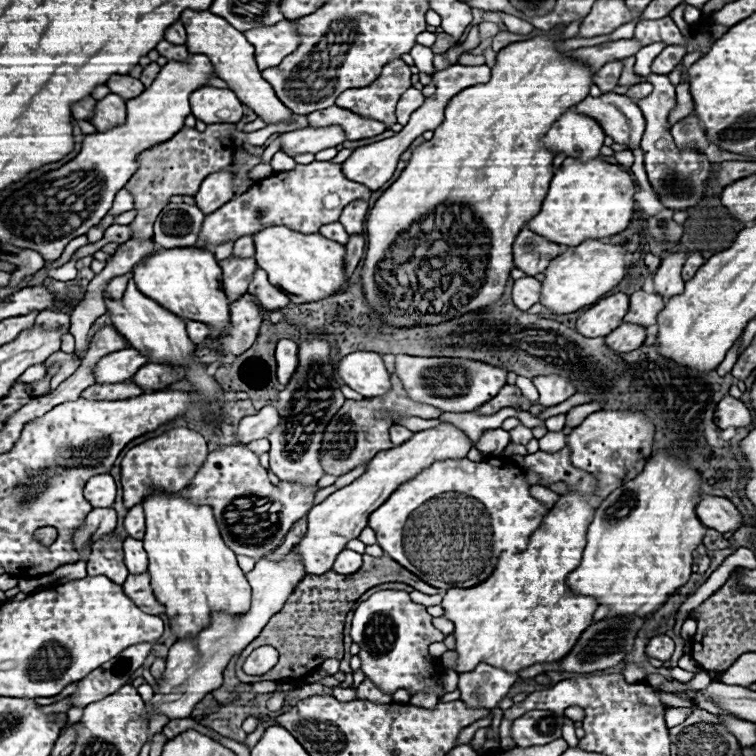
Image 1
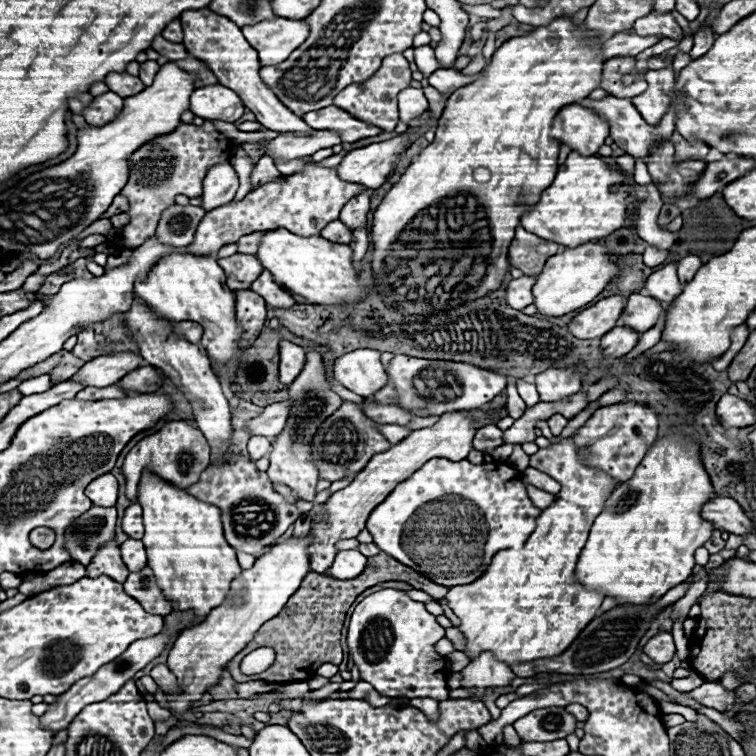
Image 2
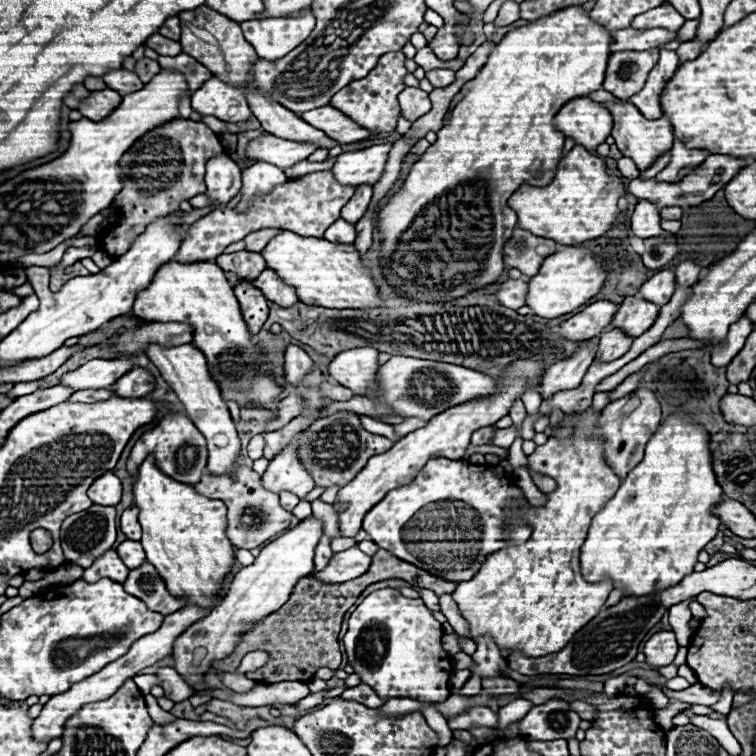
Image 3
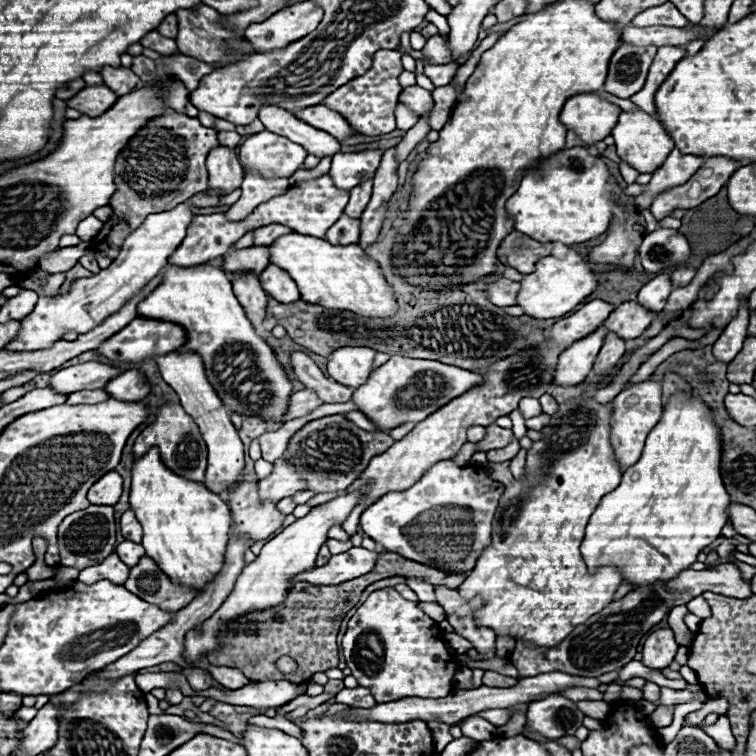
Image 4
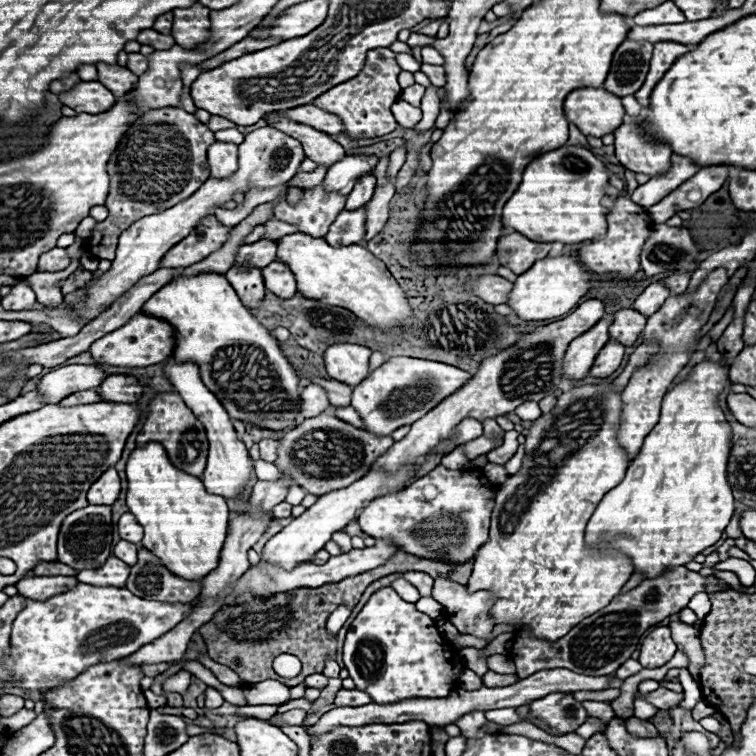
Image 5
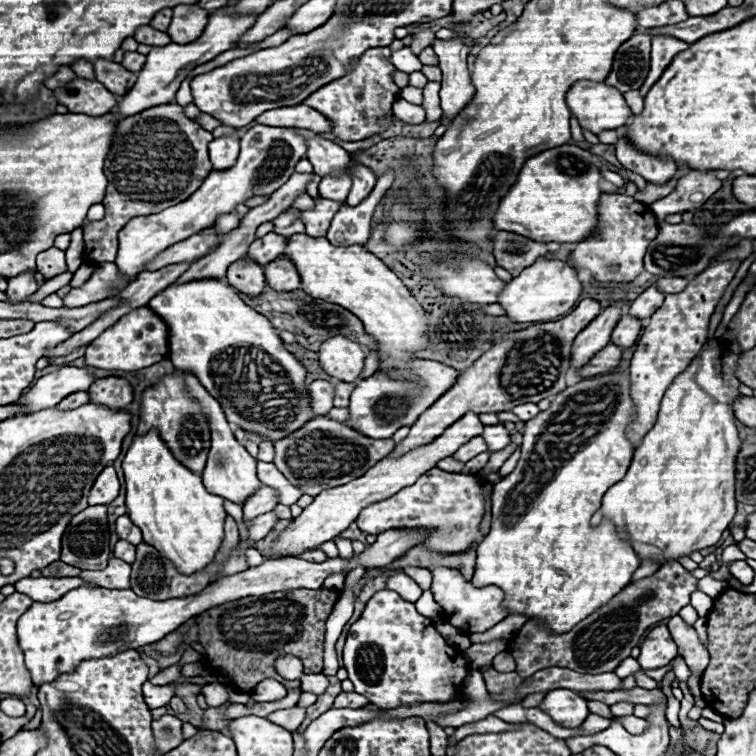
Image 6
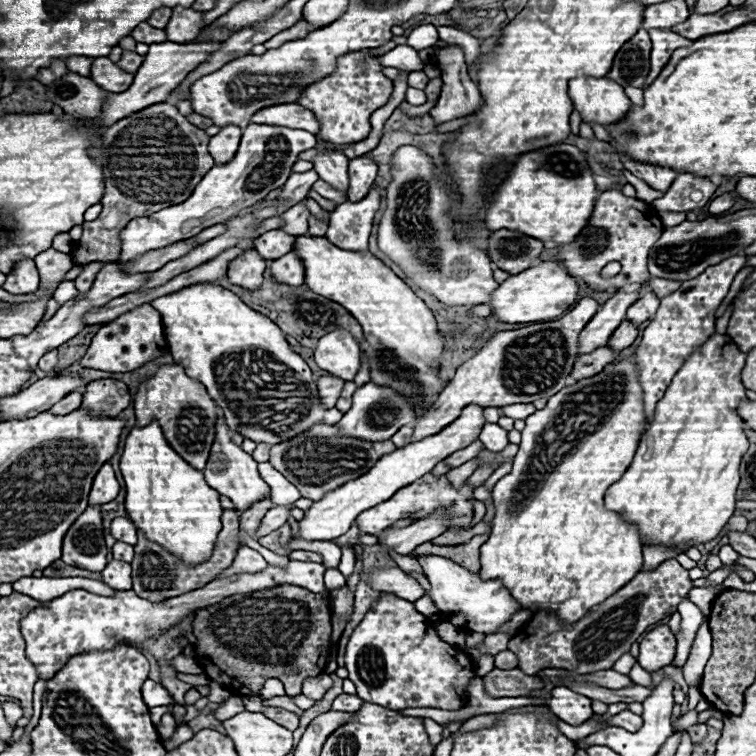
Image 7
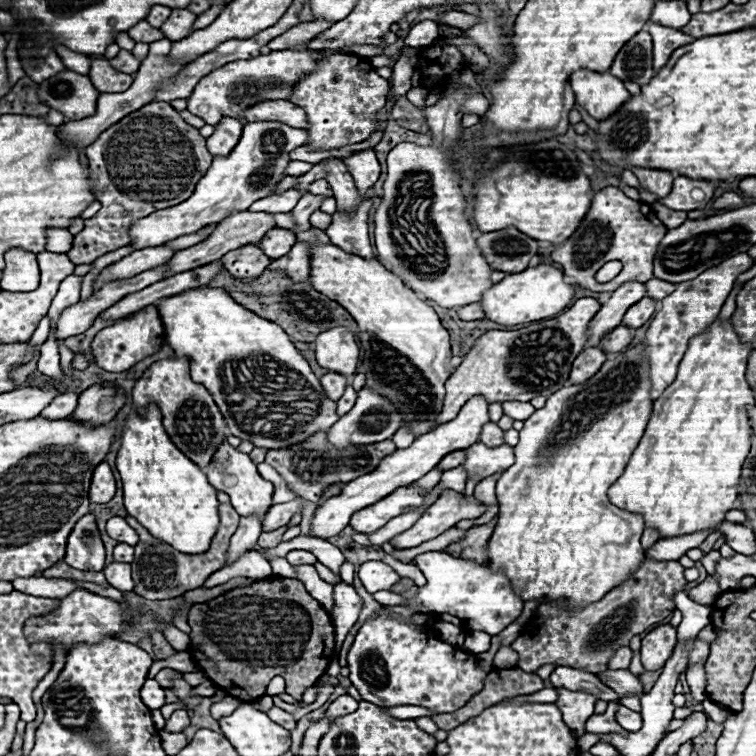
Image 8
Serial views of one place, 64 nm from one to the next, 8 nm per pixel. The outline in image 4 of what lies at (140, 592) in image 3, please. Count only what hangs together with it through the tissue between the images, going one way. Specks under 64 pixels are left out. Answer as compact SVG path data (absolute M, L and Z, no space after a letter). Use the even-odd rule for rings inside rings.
M142 556L138 566L130 568L130 578L124 582L126 590L140 596L142 600L156 604L166 612L176 612L182 606L190 604L196 596L194 590L186 590L184 586L174 586L162 570L150 558Z

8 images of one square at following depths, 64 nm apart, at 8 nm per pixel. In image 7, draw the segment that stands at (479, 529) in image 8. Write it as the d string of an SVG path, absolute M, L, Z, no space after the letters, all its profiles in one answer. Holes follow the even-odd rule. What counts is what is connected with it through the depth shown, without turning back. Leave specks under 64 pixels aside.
M488 534L482 536L474 536L468 544L462 546L434 546L430 542L418 546L410 556L412 558L424 558L424 556L442 556L442 558L450 558L452 562L468 568L470 572L478 572L480 568L480 546L482 542L486 542Z

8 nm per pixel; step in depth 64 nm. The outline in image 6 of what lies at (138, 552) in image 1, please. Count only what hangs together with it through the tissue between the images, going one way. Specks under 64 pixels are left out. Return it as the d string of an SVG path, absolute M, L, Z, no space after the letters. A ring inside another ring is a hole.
M118 540L118 544L114 546L114 556L132 564L134 556L136 556L136 546L130 544L130 542L126 542L126 540Z

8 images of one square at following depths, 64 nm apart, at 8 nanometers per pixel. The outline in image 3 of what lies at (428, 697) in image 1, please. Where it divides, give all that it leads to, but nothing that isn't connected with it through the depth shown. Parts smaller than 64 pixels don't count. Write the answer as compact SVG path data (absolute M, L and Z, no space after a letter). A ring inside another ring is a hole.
M424 704L422 714L424 714L428 726L438 732L438 736L440 736L440 746L446 746L446 744L452 740L452 732L450 732L448 726L446 726L446 718L444 718L442 714L438 714L438 710L432 708L430 704Z

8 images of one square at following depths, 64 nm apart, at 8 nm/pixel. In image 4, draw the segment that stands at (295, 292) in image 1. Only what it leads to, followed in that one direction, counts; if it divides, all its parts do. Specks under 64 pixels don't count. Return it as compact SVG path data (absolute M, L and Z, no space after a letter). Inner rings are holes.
M290 232L276 238L268 248L270 264L276 264L290 274L290 278L298 284L302 300L308 304L350 310L372 318L386 318L398 310L392 290L380 274L380 266L370 260L358 244L334 246L322 238Z

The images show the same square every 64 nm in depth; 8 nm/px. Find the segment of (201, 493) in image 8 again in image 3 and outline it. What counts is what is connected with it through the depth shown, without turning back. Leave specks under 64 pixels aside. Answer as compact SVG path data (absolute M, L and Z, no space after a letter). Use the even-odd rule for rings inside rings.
M146 458L138 468L134 484L134 504L140 508L138 520L144 530L140 542L146 550L146 558L158 570L170 594L184 598L186 606L196 604L202 608L210 608L218 600L226 576L232 572L234 566L234 548L226 538L226 506L218 500L196 494L190 484L180 484L162 474L154 466L154 458Z

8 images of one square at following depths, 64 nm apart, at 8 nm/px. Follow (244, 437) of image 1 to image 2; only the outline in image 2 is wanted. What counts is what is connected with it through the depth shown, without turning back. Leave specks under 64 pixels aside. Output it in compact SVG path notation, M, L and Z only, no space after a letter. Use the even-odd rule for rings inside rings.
M276 402L276 404L266 406L260 416L250 418L246 422L250 436L272 438L272 436L280 434L284 428L284 422L288 418L288 410L290 410L290 402Z

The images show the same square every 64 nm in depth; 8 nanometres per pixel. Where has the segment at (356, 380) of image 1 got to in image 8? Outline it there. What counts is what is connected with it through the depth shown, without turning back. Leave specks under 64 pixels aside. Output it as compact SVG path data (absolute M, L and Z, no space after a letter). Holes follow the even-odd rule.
M344 326L326 330L318 334L318 338L314 340L314 348L316 348L316 362L322 368L326 368L328 372L342 374L346 378L354 376L360 348L350 330L346 330Z

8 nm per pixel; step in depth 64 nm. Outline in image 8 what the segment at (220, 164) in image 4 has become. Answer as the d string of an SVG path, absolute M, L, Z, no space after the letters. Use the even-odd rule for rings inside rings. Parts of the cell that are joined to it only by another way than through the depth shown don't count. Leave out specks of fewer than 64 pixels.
M224 118L220 124L216 124L216 132L208 138L208 150L214 156L226 156L238 144L240 134L242 134L242 124L234 118Z

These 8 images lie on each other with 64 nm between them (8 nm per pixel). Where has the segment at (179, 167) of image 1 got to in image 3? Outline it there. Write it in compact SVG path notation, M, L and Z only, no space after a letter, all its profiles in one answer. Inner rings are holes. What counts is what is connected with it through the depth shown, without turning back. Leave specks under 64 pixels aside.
M176 118L166 126L152 130L142 140L138 140L122 158L124 188L116 196L122 222L116 228L110 228L98 236L98 248L108 256L122 256L134 244L146 226L172 210L178 210L180 200L190 200L198 194L204 194L204 170L206 162L218 154L224 154L226 148L220 142L220 136L212 132L204 122Z

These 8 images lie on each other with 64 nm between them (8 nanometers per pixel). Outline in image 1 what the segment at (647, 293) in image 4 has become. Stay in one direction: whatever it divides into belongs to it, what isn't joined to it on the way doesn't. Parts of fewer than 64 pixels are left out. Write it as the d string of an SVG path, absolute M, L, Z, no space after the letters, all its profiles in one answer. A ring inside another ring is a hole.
M668 252L662 258L662 264L654 274L654 290L662 294L662 298L682 294L684 280L680 278L680 272L686 258L688 258L688 252Z

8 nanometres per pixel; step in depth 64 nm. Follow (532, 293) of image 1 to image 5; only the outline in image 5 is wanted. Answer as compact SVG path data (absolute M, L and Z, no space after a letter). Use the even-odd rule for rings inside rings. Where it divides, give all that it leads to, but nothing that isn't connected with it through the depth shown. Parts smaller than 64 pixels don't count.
M484 274L480 276L480 280L476 280L472 284L472 290L484 300L484 302L490 302L494 306L498 304L506 304L508 302L508 294L512 292L514 284L508 282L506 278L502 276L490 276L490 274Z

